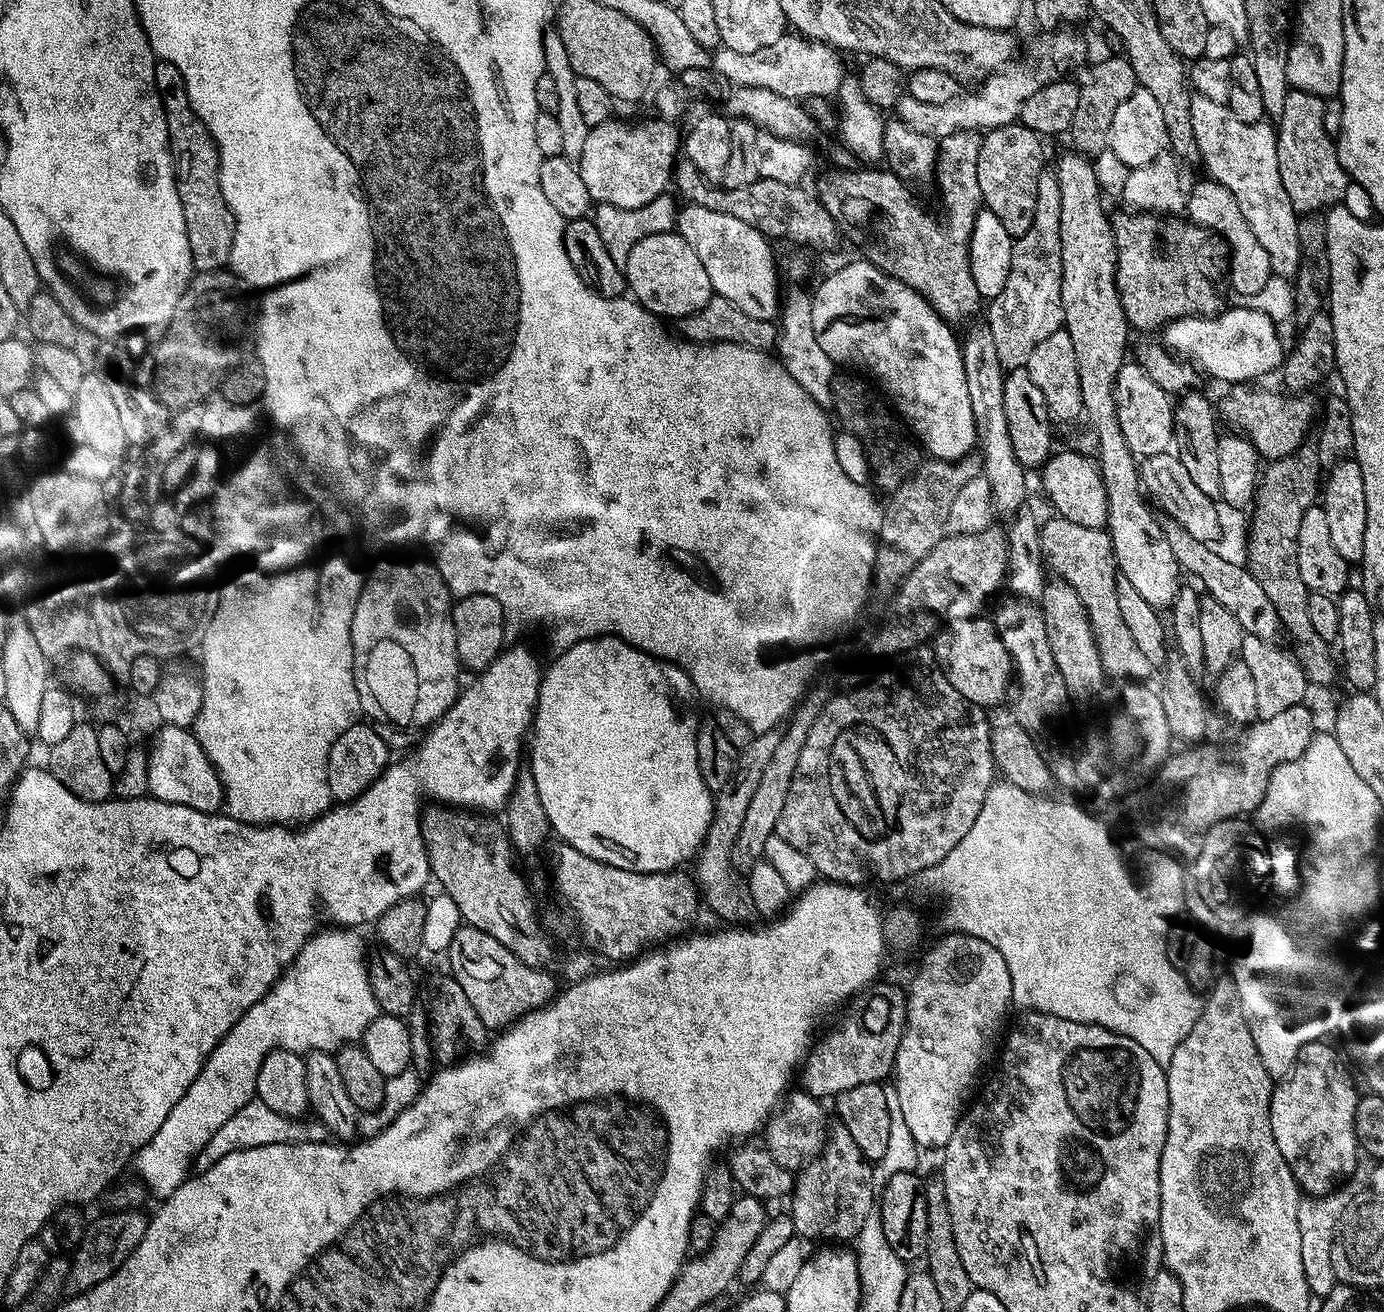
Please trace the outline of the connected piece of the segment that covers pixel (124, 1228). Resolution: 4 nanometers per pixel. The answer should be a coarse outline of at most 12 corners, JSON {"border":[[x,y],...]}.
{"border":[[140,1210],[87,1225],[70,1256],[67,1291],[110,1278],[146,1234]]}

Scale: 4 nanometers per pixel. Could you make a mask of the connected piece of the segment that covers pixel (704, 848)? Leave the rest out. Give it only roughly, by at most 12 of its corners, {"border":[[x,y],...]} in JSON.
{"border":[[781,733],[753,735],[714,794],[694,857],[701,901],[732,926],[760,913],[734,842]]}

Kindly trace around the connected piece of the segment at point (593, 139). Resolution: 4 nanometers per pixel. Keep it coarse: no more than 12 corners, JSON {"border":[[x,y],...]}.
{"border":[[671,119],[588,129],[578,167],[596,204],[665,195],[682,152]]}

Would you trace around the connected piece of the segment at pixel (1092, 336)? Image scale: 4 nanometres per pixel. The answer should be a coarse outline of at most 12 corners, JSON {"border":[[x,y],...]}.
{"border":[[1089,157],[1054,165],[1062,310],[1119,575],[1164,610],[1182,571],[1116,413],[1130,325]]}

